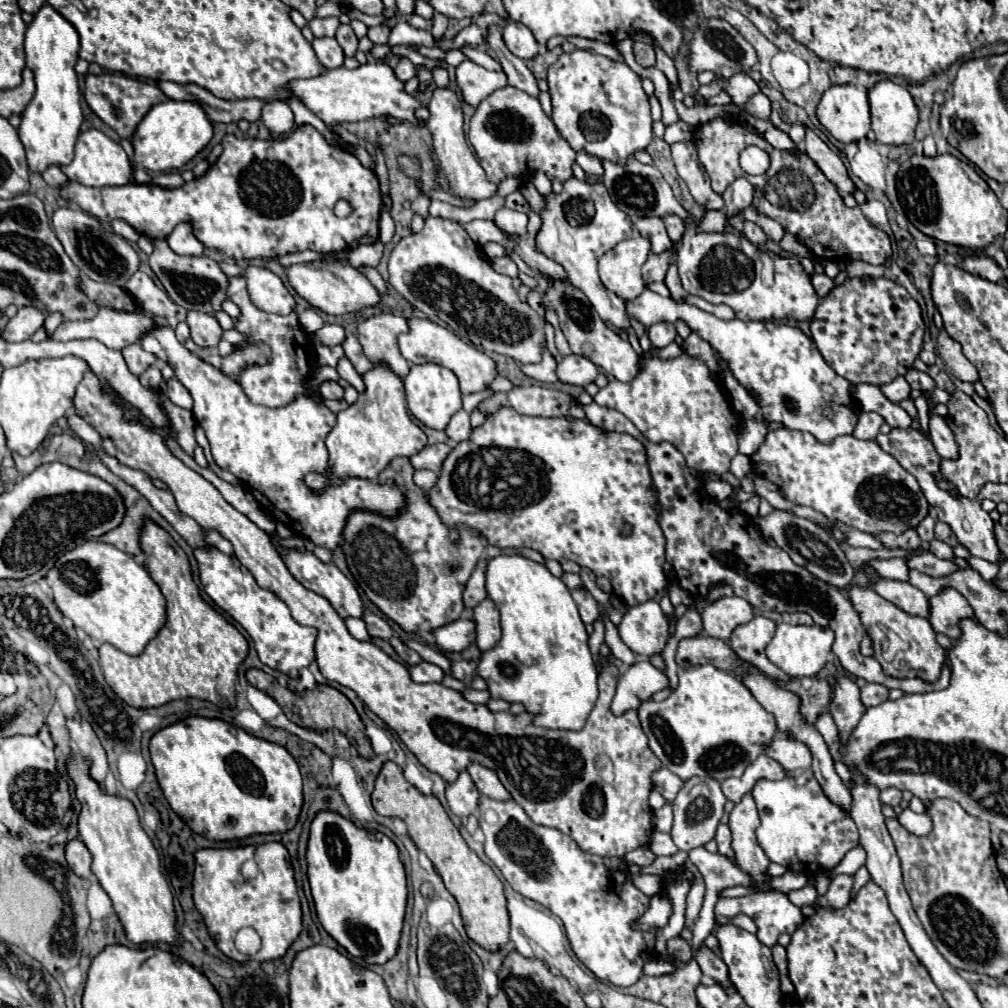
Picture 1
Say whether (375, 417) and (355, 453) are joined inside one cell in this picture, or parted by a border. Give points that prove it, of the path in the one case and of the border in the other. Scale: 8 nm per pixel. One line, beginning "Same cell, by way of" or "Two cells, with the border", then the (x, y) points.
Same cell, by way of (370, 428)

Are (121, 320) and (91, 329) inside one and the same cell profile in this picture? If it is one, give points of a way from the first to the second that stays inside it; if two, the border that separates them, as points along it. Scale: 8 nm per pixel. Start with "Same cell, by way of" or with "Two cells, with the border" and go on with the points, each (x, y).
Same cell, by way of (106, 326)

